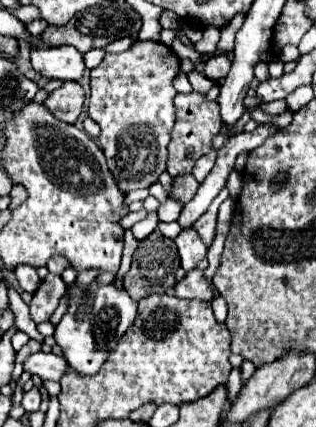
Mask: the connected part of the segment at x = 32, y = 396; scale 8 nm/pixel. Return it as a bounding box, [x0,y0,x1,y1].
[21,387,41,411]

